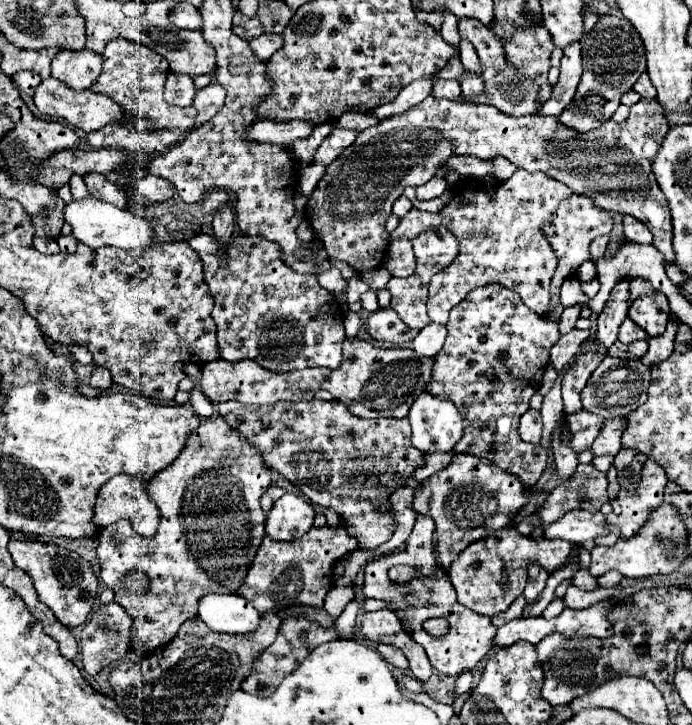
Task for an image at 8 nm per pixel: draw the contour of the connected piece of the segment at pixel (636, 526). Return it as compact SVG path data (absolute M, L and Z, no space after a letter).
M648 458L642 468L642 478L634 492L620 492L616 504L620 506L620 514L608 514L606 520L620 528L624 538L636 536L642 524L648 520L650 512L662 504L662 494L668 478L666 472L656 464L656 460Z

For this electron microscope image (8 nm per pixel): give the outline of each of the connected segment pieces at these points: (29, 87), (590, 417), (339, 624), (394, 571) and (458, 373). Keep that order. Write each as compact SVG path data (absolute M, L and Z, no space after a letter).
M24 70L24 72L16 72L14 76L12 76L12 80L16 82L16 86L24 92L24 94L28 94L28 96L32 96L32 92L34 92L34 88L36 88L36 84L42 80L38 74L34 74L34 72L28 72L28 70Z
M582 410L578 414L566 416L566 424L570 426L570 432L572 432L572 448L576 452L582 452L582 450L590 448L592 442L596 440L596 436L600 434L602 418L592 412Z
M352 600L348 606L346 606L346 610L338 616L338 620L334 622L334 626L336 626L336 630L340 632L340 636L342 638L348 638L348 640L356 640L358 636L356 636L356 630L354 630L354 626L356 626L356 616L358 616L358 608L360 608L360 602L356 602L356 600Z
M394 566L390 568L390 580L392 582L398 582L398 584L406 584L408 580L412 580L416 576L416 570L410 568L410 566Z
M486 284L482 288L472 290L456 308L450 312L450 320L446 324L448 336L444 342L444 348L434 356L434 368L432 378L426 386L428 392L434 396L444 396L456 404L456 408L466 408L466 428L460 444L456 444L456 452L472 454L478 458L486 458L498 468L512 472L514 476L520 476L528 488L532 488L540 476L544 474L548 466L548 454L540 444L524 444L518 438L518 420L528 410L528 402L532 394L540 388L540 380L544 370L548 368L550 348L558 342L558 322L552 322L550 318L542 318L530 308L524 306L520 296L512 292L510 288L504 288L500 284Z

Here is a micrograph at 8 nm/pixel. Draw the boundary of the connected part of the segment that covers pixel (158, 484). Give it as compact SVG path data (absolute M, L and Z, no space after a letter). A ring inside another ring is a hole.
M222 416L202 420L200 428L188 438L186 450L170 464L156 480L148 482L148 496L158 506L160 524L152 538L144 538L134 530L122 530L122 522L104 528L98 536L98 558L102 568L102 580L108 588L116 592L116 602L126 608L134 620L134 636L140 646L158 646L168 644L178 628L190 618L196 602L210 592L234 594L248 572L248 564L256 556L264 532L264 512L260 508L262 494L272 486L272 472L264 464L262 454L234 430ZM128 572L142 572L148 576L150 584L146 592L132 594L122 584L122 578Z

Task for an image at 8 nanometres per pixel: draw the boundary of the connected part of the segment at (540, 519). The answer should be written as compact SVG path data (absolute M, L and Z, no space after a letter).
M578 464L574 476L568 478L566 482L562 482L560 486L556 486L550 492L546 504L538 510L538 514L536 512L528 514L528 518L522 520L516 526L516 530L520 534L524 534L524 536L530 536L532 524L540 524L544 528L544 526L552 524L552 520L558 520L560 516L564 516L564 512L570 512L570 510L576 510L576 508L578 510L588 510L588 512L600 512L600 508L602 508L604 502L608 502L608 478L606 478L606 472L600 472L592 464Z

